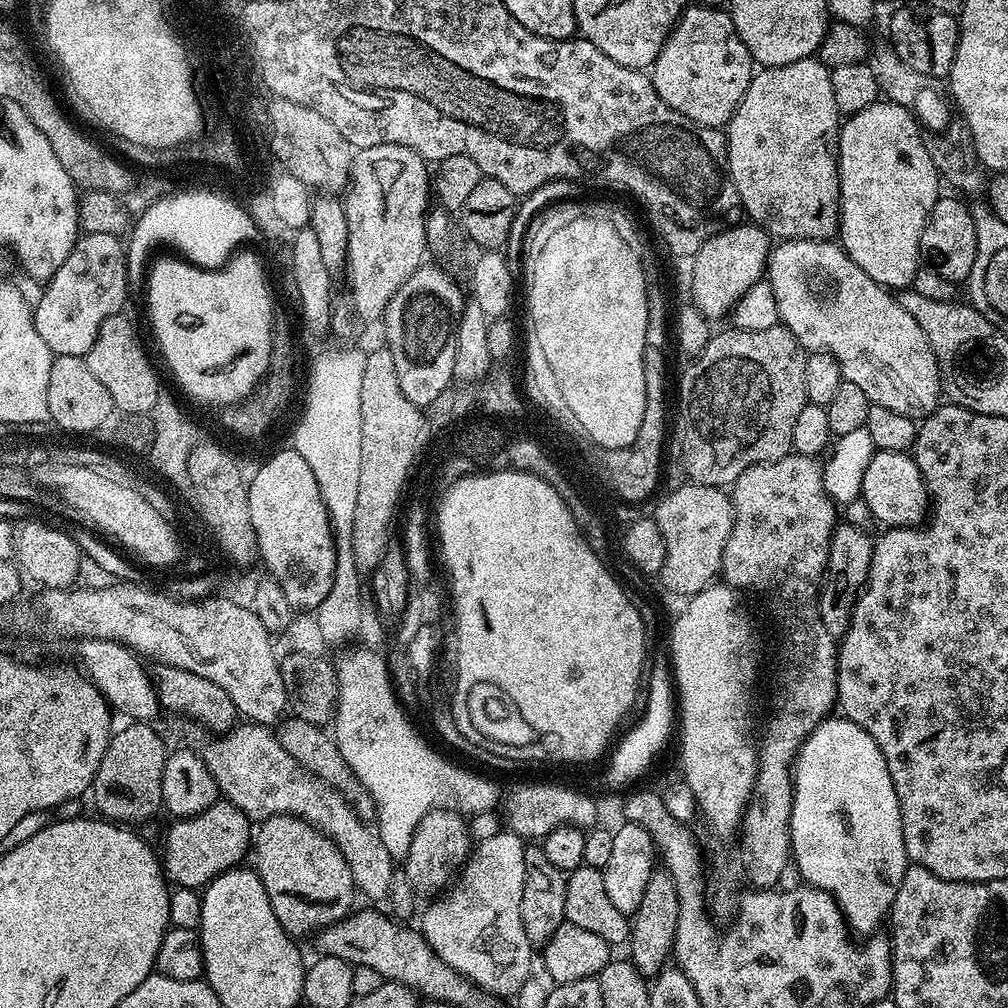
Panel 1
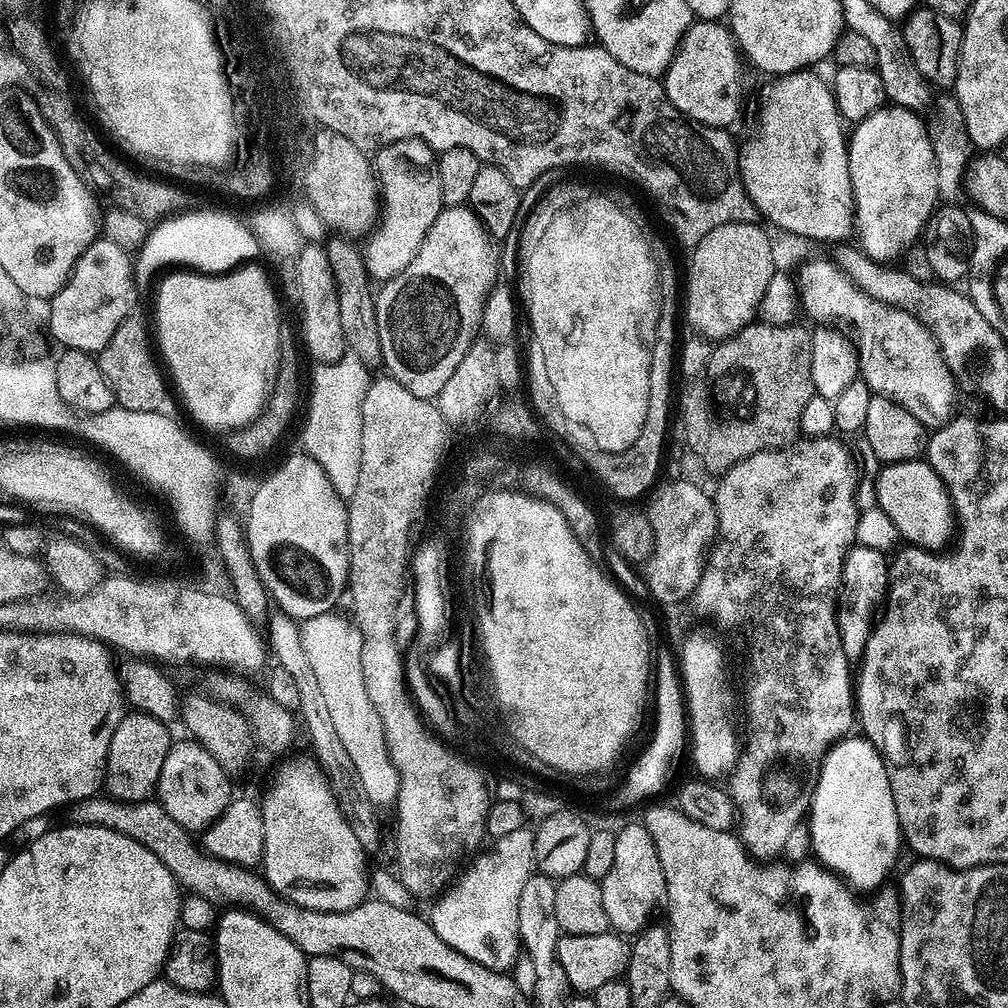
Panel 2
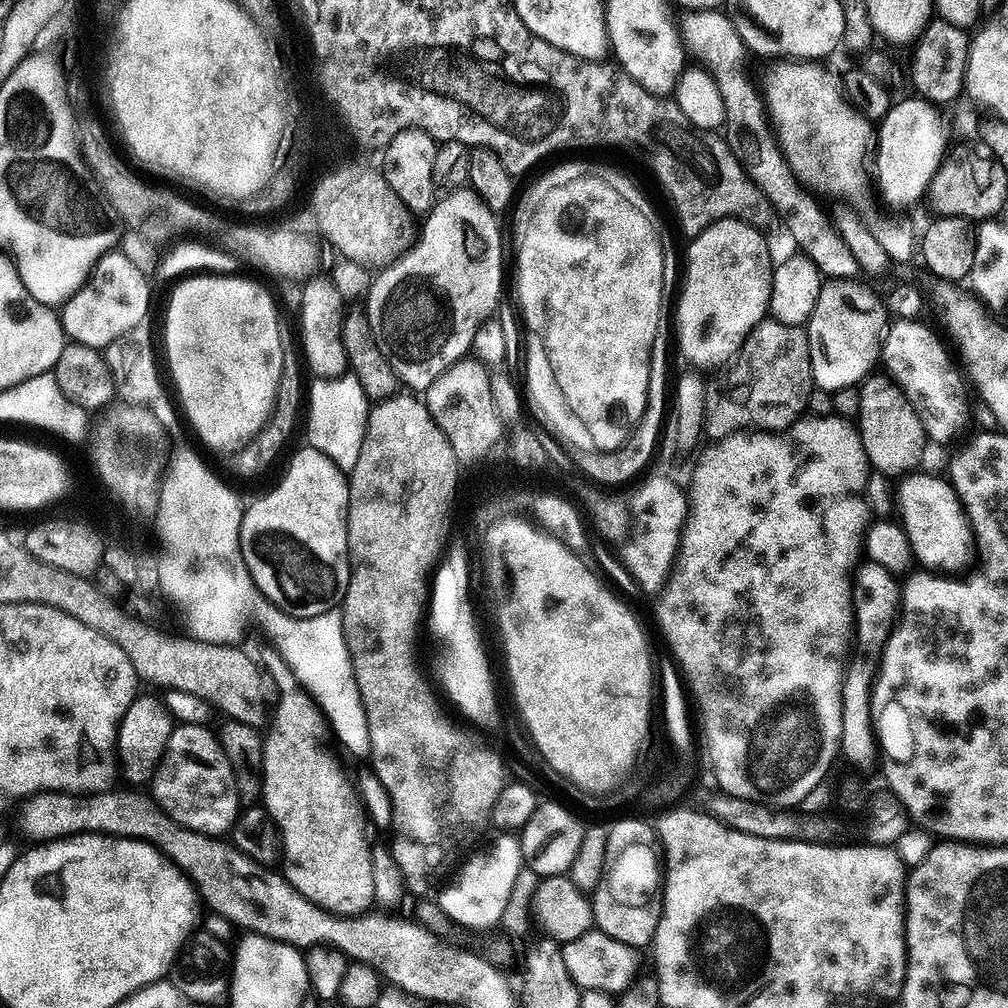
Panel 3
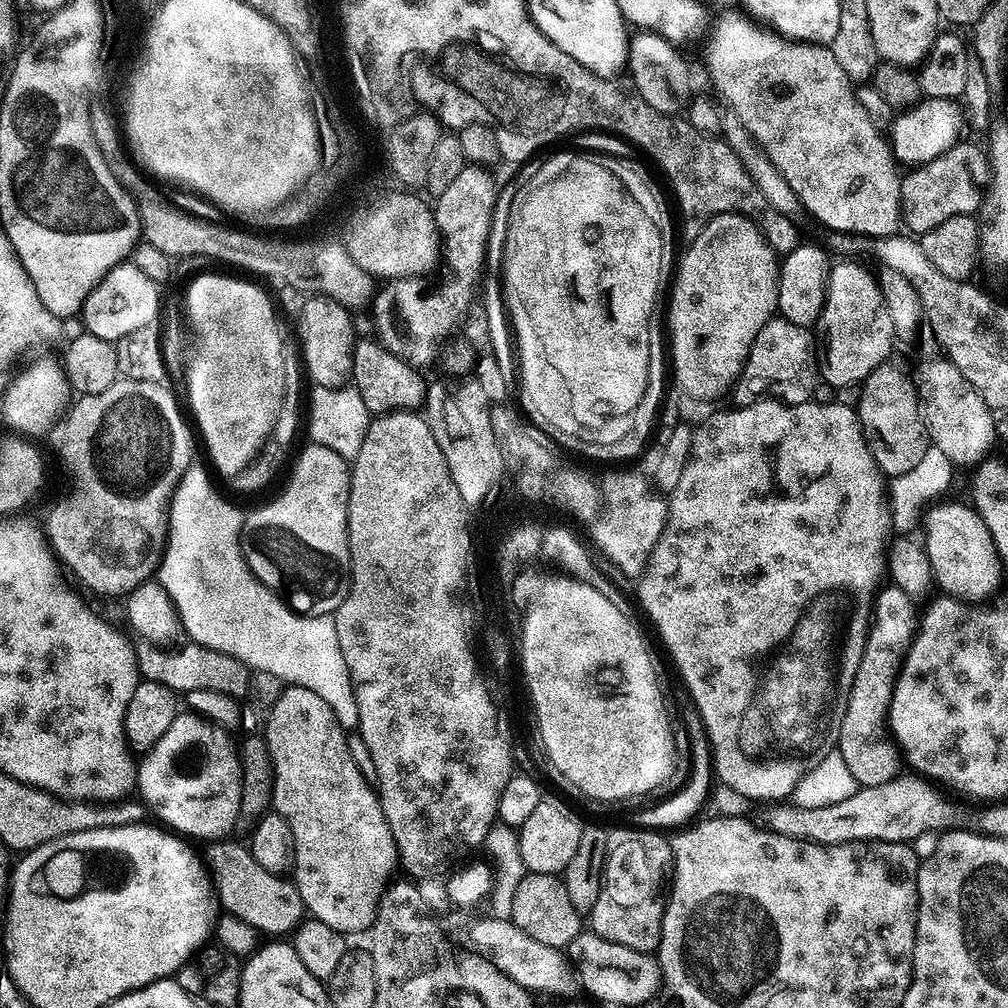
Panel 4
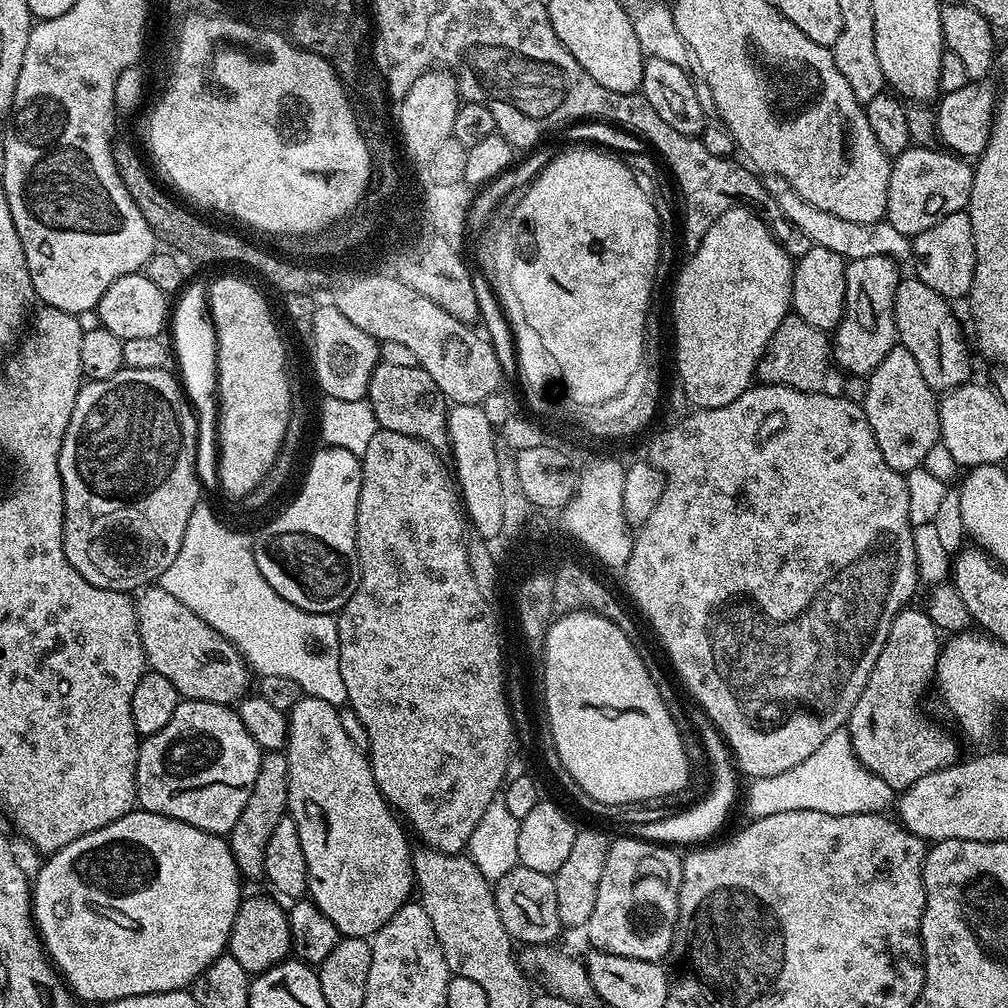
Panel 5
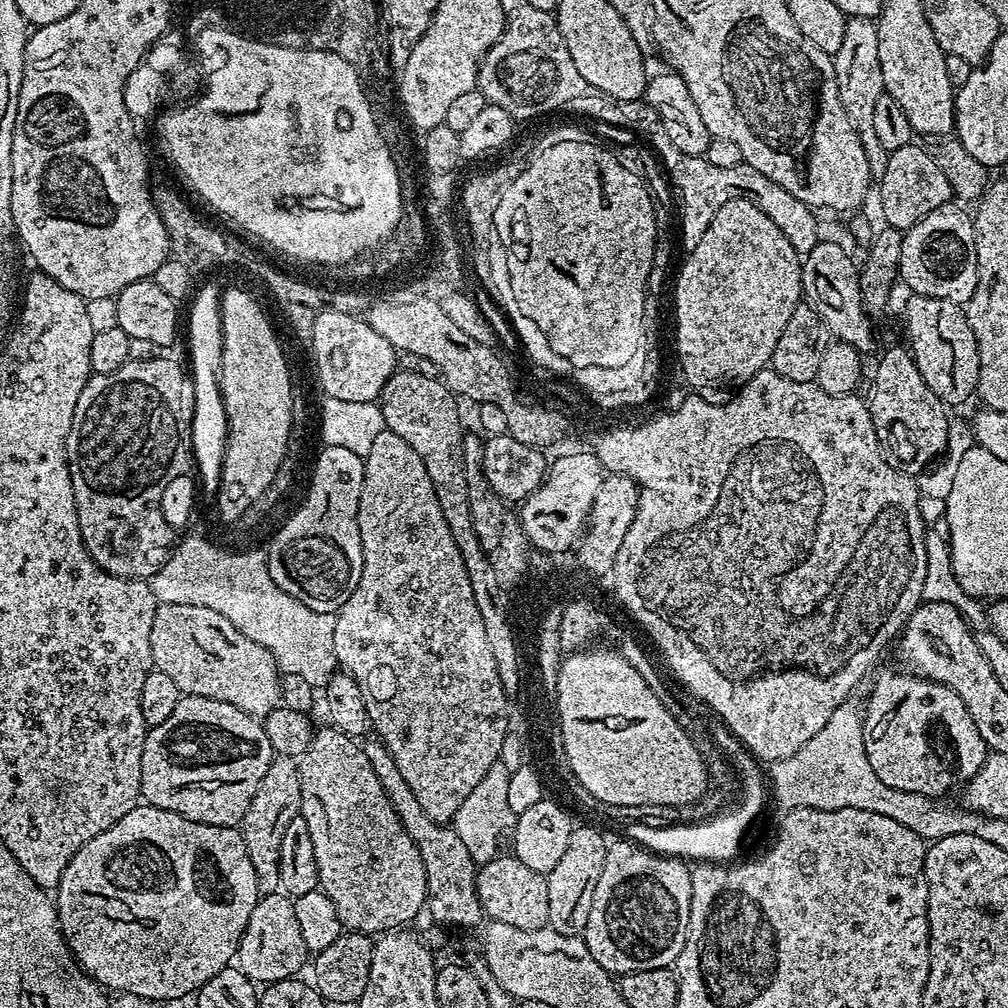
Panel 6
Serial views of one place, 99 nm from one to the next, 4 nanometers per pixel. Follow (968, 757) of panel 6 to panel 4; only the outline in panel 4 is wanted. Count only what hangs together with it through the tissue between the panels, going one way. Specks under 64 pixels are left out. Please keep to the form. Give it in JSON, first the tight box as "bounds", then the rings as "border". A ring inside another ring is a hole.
{"bounds":[838,586,917,787],"border":[[[895,586],[881,587],[874,598],[874,615],[868,630],[862,662],[858,662],[858,674],[854,674],[838,737],[838,751],[842,762],[846,762],[846,770],[854,774],[859,787],[882,786],[882,782],[890,782],[901,775],[902,753],[890,735],[888,707],[892,701],[896,675],[900,672],[908,647],[912,645],[917,627],[917,601]]]}

